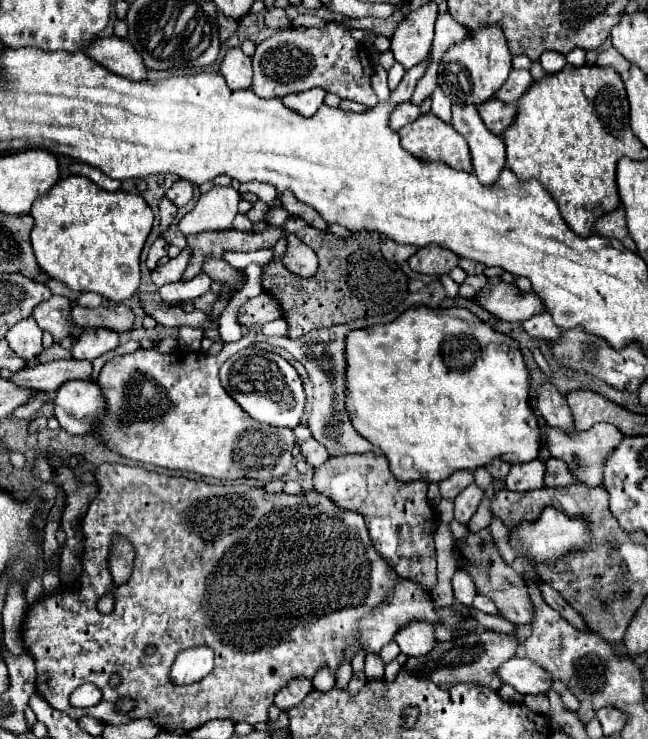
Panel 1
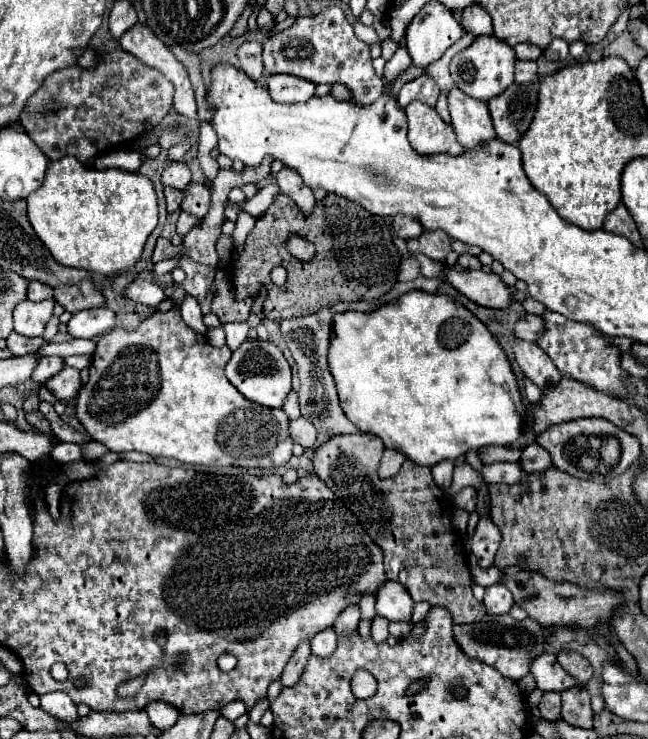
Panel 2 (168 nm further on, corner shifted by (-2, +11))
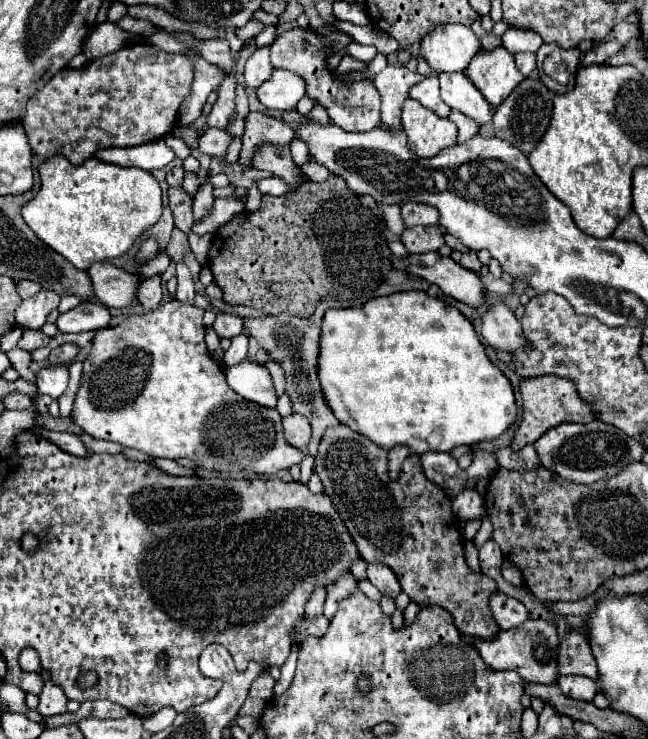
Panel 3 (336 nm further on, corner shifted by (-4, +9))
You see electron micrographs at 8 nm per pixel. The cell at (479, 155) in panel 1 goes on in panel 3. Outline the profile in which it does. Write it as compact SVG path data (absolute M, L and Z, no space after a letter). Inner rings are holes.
M461 72L453 74L439 74L441 80L441 98L451 108L459 110L461 114L475 120L479 126L491 122L493 108L475 88L475 84Z

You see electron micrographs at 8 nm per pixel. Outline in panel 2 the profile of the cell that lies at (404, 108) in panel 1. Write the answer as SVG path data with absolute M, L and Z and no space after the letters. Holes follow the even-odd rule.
M425 74L421 78L415 78L415 80L407 82L407 84L403 84L403 88L401 88L399 96L397 96L397 102L405 108L409 102L419 100L419 102L423 102L423 104L433 108L437 104L439 94L441 94L441 90L435 84L435 80Z

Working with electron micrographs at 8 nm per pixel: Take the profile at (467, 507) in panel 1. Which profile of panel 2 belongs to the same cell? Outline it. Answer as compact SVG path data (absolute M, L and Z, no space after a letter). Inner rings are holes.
M463 488L461 492L457 492L457 496L453 496L453 506L473 512L477 506L477 490L475 488Z

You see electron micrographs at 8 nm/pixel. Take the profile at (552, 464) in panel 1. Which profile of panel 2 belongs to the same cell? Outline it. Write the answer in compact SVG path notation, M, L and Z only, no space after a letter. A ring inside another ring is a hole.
M533 442L533 444L525 446L525 450L521 450L519 464L527 474L539 474L539 472L545 472L547 468L551 468L551 456L549 456L549 452L545 452L545 448L541 448L537 442Z

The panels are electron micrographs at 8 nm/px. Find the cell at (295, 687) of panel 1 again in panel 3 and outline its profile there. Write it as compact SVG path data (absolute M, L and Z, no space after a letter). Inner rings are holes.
M319 588L315 594L311 594L311 598L309 598L309 602L307 602L307 610L305 610L305 614L307 616L321 616L323 614L323 604L325 604L325 590L323 588Z

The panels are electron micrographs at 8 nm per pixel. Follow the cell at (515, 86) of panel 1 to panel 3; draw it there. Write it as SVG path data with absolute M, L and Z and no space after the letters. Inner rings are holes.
M517 54L515 64L523 76L529 76L535 70L535 54Z

